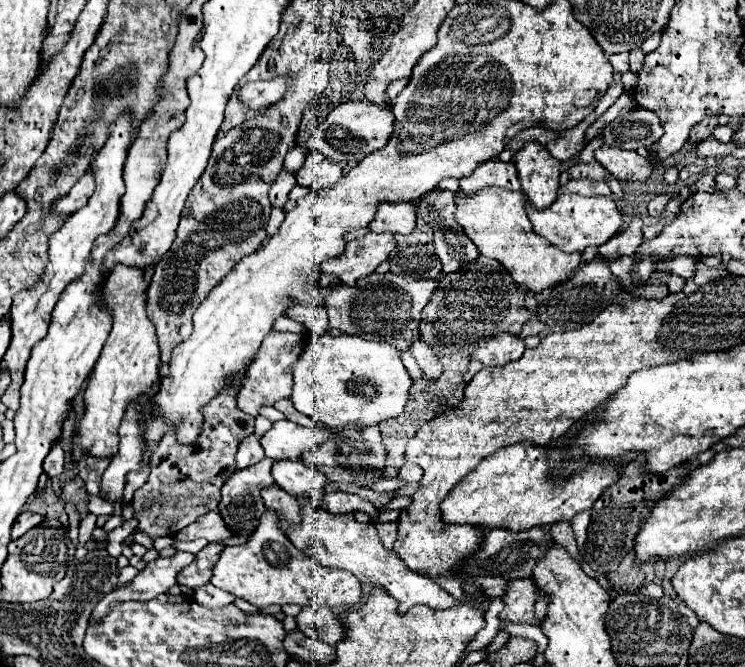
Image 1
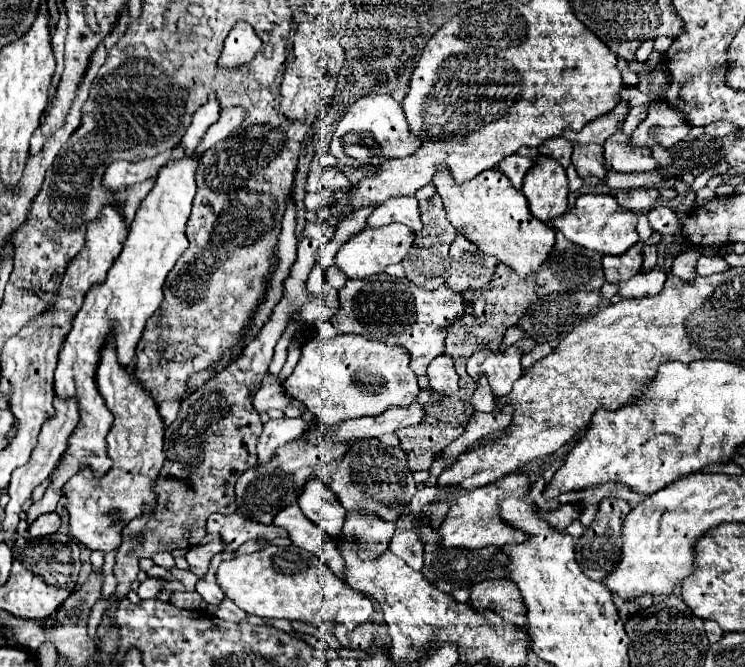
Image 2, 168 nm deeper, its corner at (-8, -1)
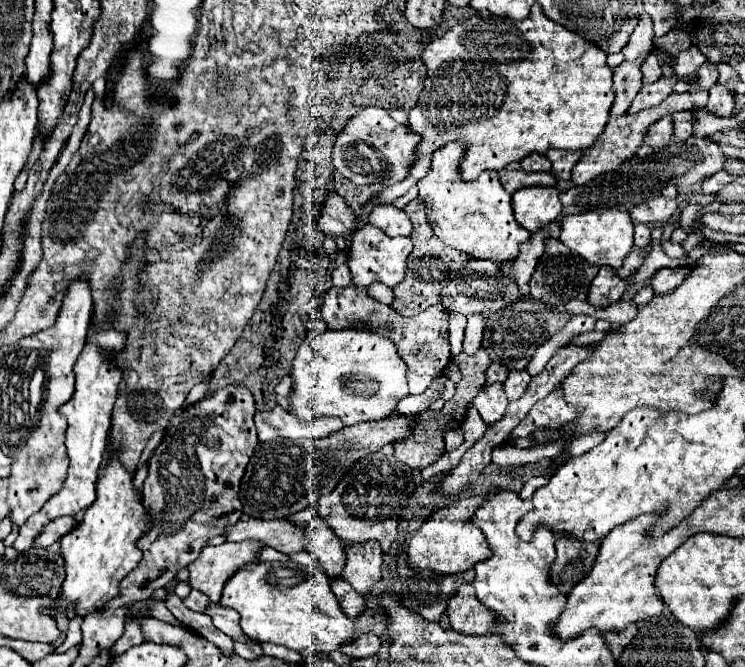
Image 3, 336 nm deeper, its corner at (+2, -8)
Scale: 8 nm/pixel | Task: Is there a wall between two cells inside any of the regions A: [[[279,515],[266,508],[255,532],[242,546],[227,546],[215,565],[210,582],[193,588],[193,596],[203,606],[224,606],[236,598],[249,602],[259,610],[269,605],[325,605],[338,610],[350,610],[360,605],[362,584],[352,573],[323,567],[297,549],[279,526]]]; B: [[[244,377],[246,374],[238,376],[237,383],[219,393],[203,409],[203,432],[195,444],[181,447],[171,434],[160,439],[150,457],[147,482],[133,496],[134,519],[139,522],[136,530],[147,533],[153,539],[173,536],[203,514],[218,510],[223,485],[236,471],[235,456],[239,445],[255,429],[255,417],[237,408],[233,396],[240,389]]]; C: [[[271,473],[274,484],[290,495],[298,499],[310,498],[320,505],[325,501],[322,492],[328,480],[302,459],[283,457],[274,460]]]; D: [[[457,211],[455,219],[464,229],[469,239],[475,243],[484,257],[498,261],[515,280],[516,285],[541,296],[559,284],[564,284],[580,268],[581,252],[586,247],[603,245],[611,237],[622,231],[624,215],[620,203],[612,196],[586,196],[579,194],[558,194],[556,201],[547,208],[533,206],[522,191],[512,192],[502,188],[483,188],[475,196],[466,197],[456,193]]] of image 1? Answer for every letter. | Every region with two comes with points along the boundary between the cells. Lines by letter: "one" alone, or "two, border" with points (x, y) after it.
A: two, border (210, 582), (223, 590), (236, 597)
B: one
C: one
D: two, border (528, 200), (523, 205), (523, 208), (532, 228), (566, 252), (574, 250), (580, 252)

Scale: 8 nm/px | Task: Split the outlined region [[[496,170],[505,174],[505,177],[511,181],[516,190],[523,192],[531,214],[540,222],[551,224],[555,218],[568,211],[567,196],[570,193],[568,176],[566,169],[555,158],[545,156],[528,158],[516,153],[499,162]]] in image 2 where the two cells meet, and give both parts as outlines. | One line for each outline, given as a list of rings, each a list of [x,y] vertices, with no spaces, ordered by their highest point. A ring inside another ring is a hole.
[[[516,153],[499,162],[496,170],[500,170],[501,173],[505,174],[505,177],[511,181],[511,184],[513,184],[516,190],[521,190],[527,172],[529,172],[534,165],[534,158],[520,156]]]
[[[535,156],[535,165],[527,172],[521,192],[529,210],[540,222],[551,224],[568,211],[568,176],[555,158]]]

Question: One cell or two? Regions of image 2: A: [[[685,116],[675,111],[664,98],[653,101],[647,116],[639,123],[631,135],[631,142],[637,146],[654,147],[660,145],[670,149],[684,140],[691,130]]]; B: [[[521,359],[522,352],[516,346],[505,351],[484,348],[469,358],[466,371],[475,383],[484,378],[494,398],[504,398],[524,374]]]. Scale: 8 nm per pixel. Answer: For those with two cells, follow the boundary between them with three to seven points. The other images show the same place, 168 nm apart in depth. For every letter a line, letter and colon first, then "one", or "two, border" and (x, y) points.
A: one
B: one

